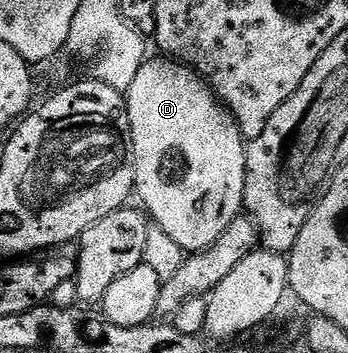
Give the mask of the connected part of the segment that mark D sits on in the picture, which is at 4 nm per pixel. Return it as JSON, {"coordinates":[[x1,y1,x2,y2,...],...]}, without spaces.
{"coordinates":[[156,55,153,61,152,58,145,60,144,65,138,67,138,75,134,75,134,83,130,83,126,100,128,102,128,118,132,128,132,154,136,160,135,192,138,194,138,197,140,193,141,203,139,202,139,204,146,210,147,216,162,231,166,231,166,235,170,235,170,239,174,239,174,243,178,243,178,247,184,249,185,254,191,255,206,252,211,245,218,243,218,239,224,234,226,227,230,227,230,223,234,223,234,219,241,216,244,209,246,155,248,150,246,148,246,139,240,133,238,123,233,119,232,114,220,104,216,94,208,86,208,82,195,69,163,55]]}

